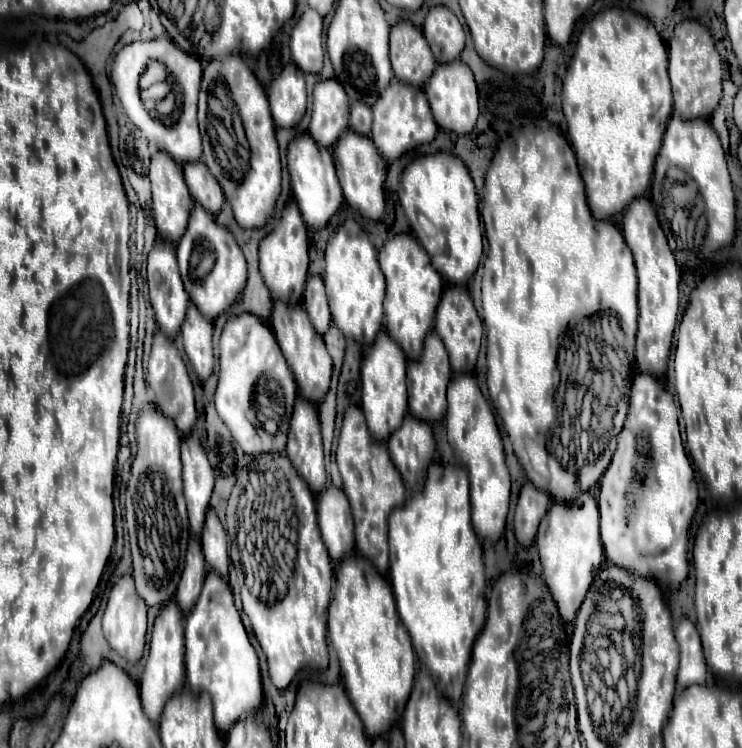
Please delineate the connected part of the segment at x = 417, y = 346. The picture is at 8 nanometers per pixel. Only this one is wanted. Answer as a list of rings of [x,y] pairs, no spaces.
[[[396,234],[388,242],[384,242],[378,260],[386,276],[384,326],[390,336],[402,346],[406,356],[416,360],[422,354],[422,342],[434,320],[434,312],[442,294],[442,278],[432,268],[430,256],[412,234]]]

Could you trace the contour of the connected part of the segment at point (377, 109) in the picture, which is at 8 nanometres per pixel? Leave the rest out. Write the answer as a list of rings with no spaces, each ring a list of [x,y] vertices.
[[[392,80],[384,92],[380,92],[380,100],[372,104],[372,134],[378,152],[390,162],[400,158],[406,150],[412,150],[424,142],[432,142],[438,126],[432,120],[432,110],[428,108],[428,98],[422,88],[412,88],[412,84],[400,84],[400,80]]]

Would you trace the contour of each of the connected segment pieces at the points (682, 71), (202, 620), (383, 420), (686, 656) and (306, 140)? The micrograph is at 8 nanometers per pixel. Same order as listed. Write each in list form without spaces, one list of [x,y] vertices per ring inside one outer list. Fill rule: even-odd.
[[[682,20],[668,40],[670,82],[674,92],[674,110],[682,118],[708,118],[722,96],[722,60],[716,52],[714,40],[704,24],[698,20]]]
[[[208,572],[202,594],[198,602],[192,606],[192,612],[186,616],[186,676],[194,692],[206,690],[212,696],[214,704],[214,722],[220,732],[228,732],[230,726],[246,712],[258,712],[262,704],[262,682],[258,656],[248,634],[244,630],[242,618],[238,614],[238,608],[234,606],[234,594],[230,586],[216,574]]]
[[[380,332],[376,336],[376,344],[366,350],[366,356],[360,366],[362,378],[362,412],[366,416],[370,434],[376,440],[386,440],[394,430],[400,428],[402,418],[408,408],[406,394],[406,356],[400,352],[400,346],[388,336],[388,332]]]
[[[682,618],[676,628],[676,642],[680,646],[680,670],[678,686],[704,684],[708,676],[708,664],[704,664],[704,652],[700,648],[700,634],[690,618]]]
[[[300,134],[288,144],[288,172],[292,180],[292,194],[298,202],[306,226],[310,230],[318,230],[330,220],[330,216],[338,212],[340,204],[344,202],[332,152],[328,148],[316,148],[316,140],[312,140],[312,136]]]

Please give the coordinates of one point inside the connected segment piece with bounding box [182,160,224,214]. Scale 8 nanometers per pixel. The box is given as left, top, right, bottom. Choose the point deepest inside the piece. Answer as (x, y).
(202, 185)

